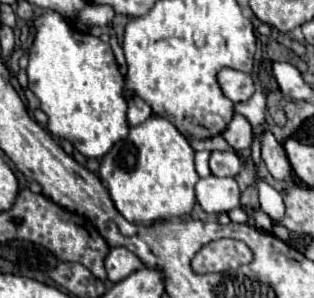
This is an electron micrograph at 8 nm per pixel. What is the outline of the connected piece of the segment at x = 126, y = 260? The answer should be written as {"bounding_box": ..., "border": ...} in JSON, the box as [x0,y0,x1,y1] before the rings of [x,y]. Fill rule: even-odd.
{"bounding_box":[106,248,142,282],"border":[[[112,248],[106,256],[106,272],[110,282],[120,282],[122,278],[128,278],[134,270],[142,270],[142,262],[136,254],[132,254],[126,248]]]}

